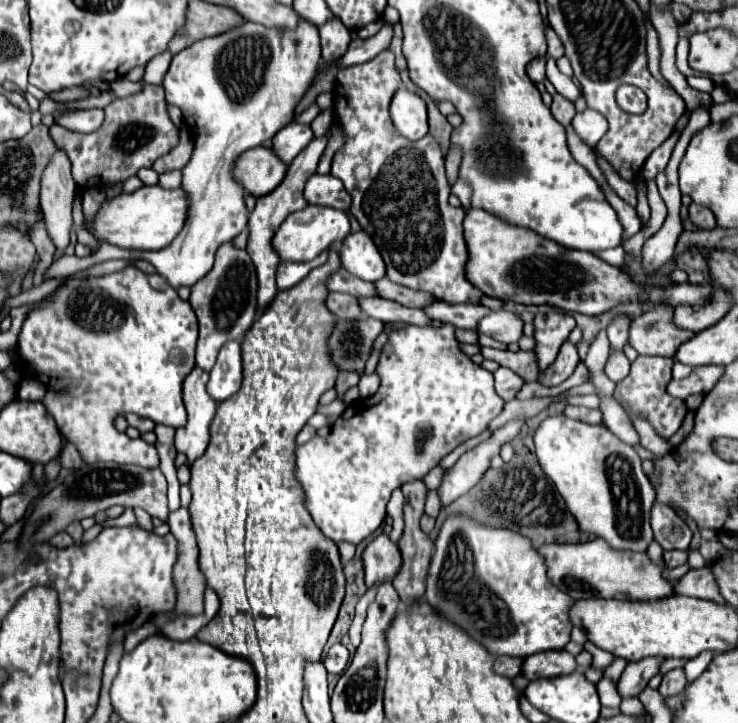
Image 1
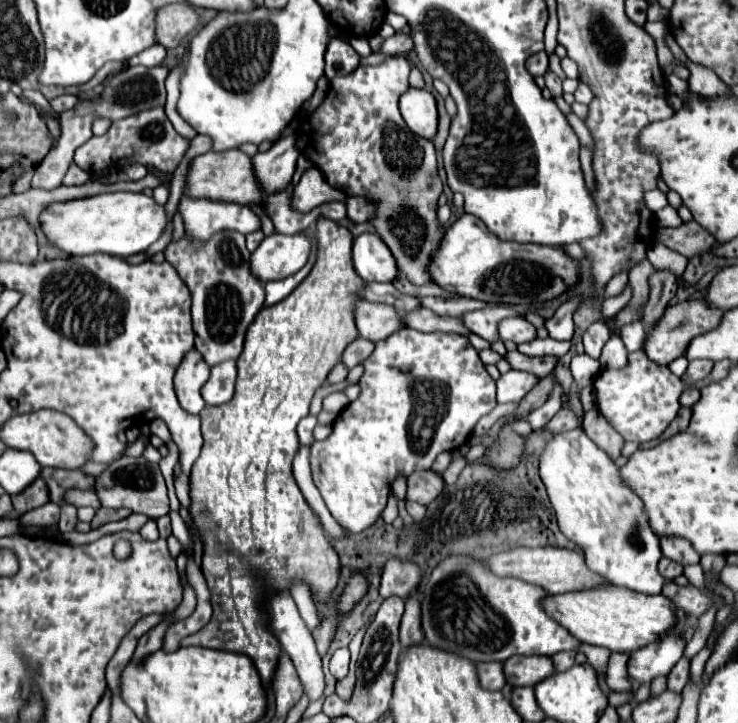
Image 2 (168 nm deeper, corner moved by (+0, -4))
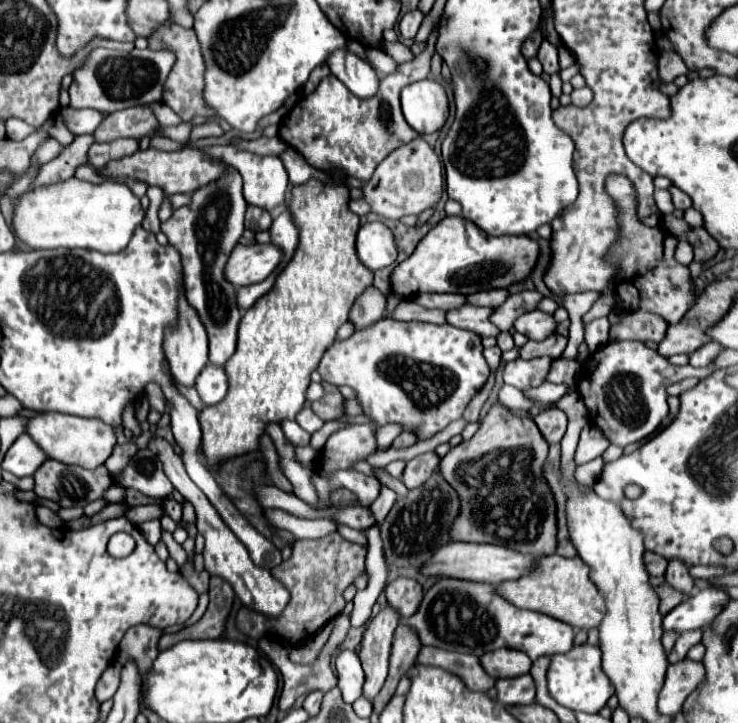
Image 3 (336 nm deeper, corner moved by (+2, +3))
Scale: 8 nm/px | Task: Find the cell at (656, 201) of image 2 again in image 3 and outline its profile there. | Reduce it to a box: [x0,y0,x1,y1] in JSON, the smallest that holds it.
[654,190,674,214]

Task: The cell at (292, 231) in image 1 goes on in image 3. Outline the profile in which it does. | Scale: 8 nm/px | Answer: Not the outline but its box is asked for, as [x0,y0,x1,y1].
[226,244,284,286]

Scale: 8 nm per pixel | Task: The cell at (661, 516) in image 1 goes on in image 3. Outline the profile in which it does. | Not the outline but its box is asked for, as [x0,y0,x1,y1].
[666,558,694,594]

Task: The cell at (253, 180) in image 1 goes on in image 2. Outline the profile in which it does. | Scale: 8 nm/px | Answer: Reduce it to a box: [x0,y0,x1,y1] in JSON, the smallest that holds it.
[184,149,264,203]

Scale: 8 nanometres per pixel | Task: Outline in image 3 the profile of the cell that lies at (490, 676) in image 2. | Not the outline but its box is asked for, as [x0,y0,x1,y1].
[418,646,496,692]

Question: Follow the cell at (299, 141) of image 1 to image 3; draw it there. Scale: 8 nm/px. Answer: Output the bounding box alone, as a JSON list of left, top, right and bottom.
[208,144,288,210]

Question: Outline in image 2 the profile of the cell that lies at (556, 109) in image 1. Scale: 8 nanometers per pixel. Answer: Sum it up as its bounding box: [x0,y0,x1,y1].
[544,71,562,97]

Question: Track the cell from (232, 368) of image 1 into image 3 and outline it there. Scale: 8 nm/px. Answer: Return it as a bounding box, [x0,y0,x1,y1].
[196,364,228,406]

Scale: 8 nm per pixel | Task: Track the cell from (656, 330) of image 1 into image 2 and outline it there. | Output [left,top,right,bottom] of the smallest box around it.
[644,299,722,365]

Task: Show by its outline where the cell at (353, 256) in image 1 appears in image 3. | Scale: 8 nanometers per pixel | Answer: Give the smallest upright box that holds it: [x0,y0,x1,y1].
[356,222,396,272]

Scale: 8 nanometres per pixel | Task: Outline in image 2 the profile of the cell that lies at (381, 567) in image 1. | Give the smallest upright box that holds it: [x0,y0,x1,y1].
[380,559,422,597]

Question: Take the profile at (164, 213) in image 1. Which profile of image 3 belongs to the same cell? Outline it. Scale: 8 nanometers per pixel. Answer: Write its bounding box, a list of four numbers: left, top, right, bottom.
[14,178,146,252]

